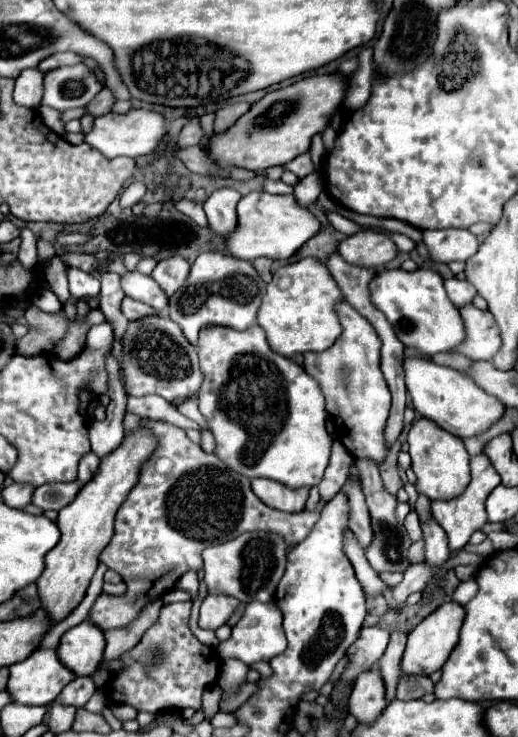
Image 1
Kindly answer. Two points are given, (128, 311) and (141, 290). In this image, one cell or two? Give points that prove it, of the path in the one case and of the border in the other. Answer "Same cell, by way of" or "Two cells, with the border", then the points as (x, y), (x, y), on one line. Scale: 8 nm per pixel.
Two cells, with the border (126, 296), (130, 297), (131, 299), (136, 299), (137, 301), (141, 301), (141, 303), (146, 303), (151, 307), (154, 307), (159, 313)

